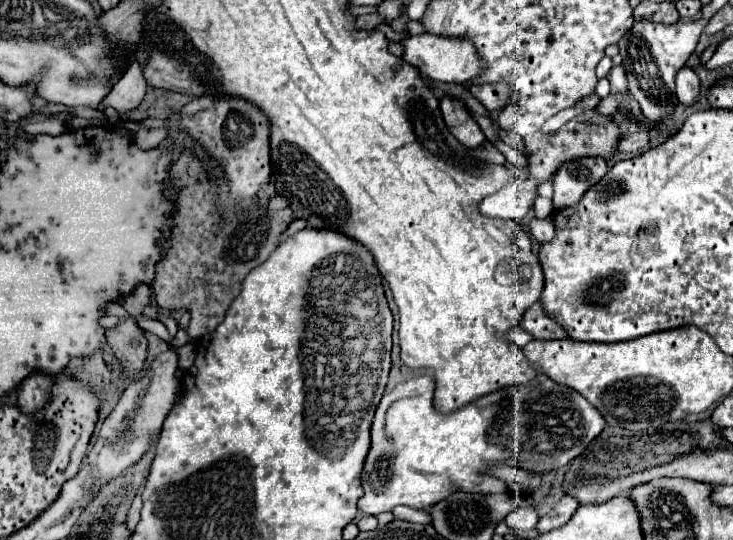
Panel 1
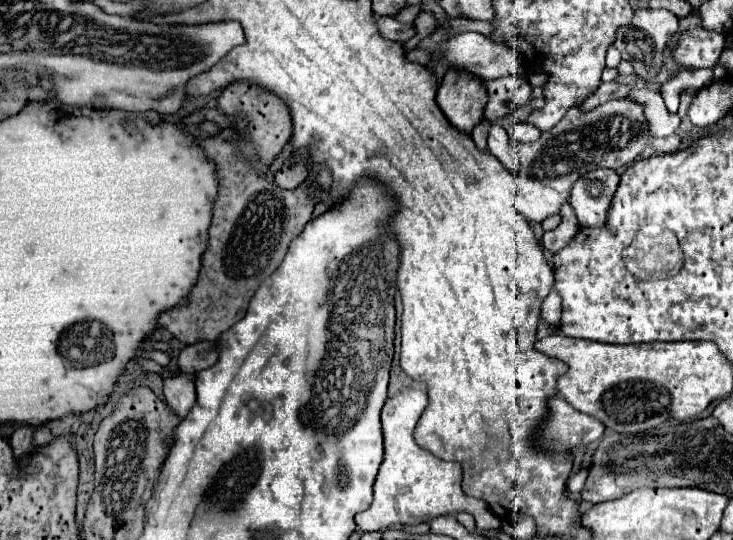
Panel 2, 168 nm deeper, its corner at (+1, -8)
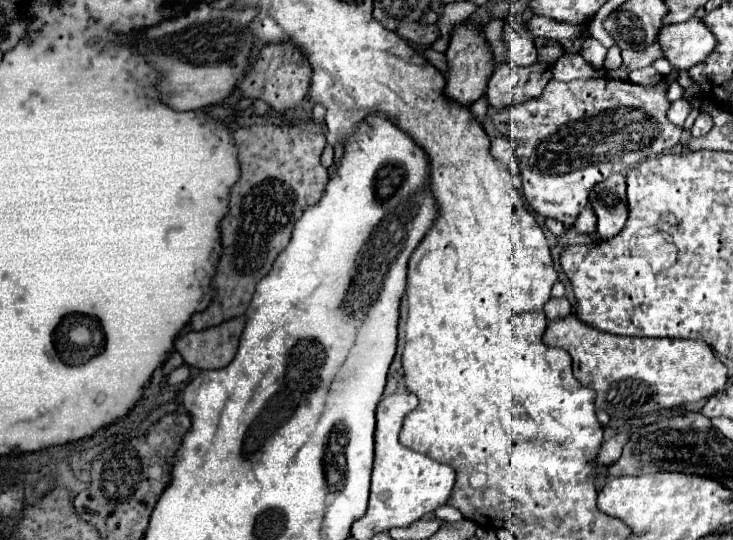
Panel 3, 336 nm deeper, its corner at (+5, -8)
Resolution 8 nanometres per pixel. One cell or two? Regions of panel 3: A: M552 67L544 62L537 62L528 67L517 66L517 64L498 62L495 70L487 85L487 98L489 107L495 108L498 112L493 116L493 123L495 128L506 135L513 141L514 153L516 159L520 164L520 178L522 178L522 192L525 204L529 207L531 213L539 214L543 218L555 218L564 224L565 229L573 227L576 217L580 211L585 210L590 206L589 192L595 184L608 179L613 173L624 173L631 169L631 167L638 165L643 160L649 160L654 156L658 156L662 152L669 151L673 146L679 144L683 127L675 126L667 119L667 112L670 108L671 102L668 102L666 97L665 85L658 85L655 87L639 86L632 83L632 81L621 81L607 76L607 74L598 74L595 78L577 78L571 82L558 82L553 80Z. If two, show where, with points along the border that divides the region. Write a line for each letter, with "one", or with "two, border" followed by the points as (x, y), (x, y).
A: two, border (551, 79), (545, 84), (539, 96), (501, 108), (498, 111)

